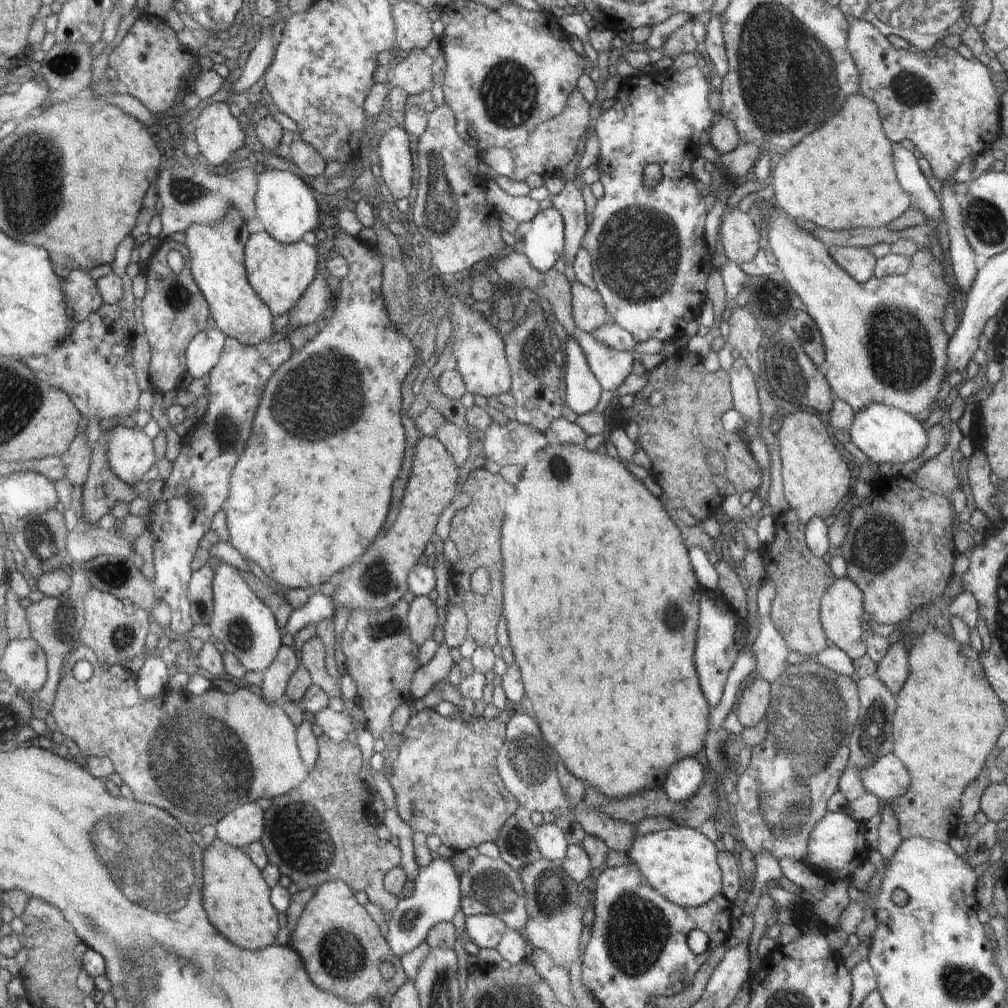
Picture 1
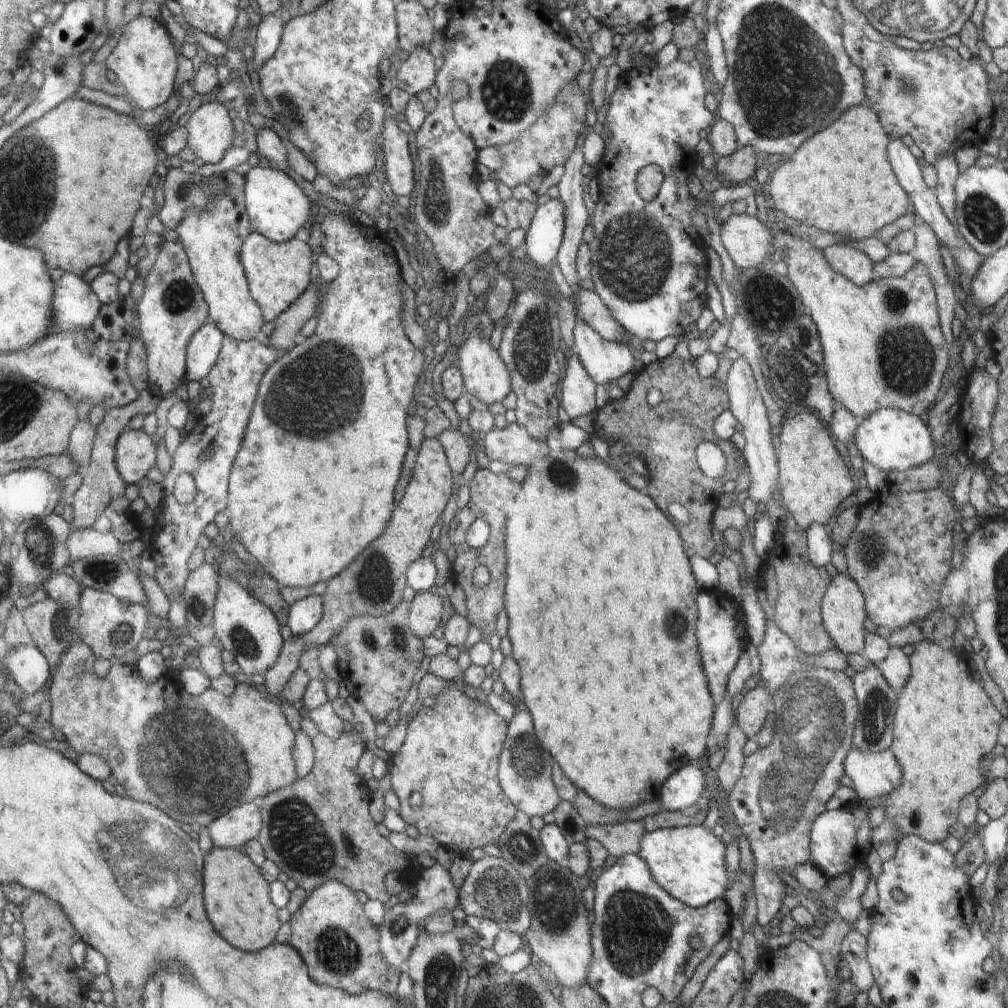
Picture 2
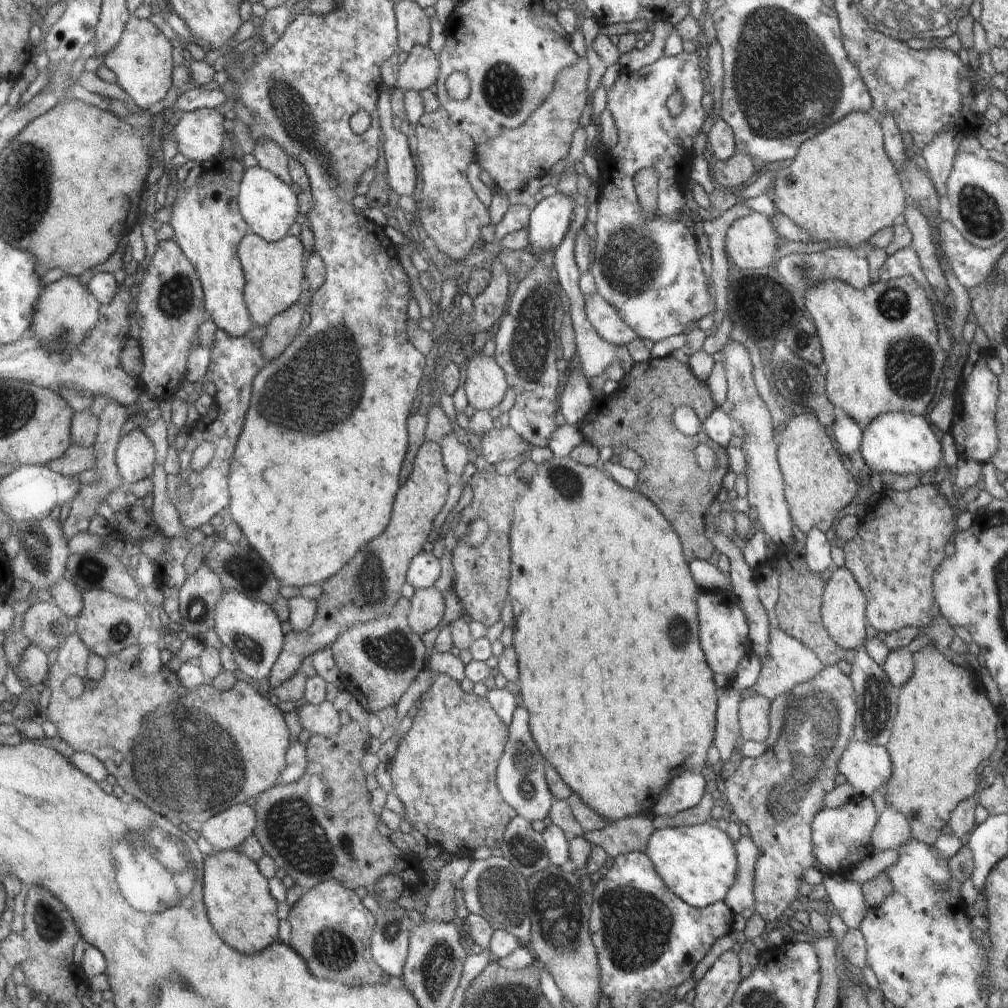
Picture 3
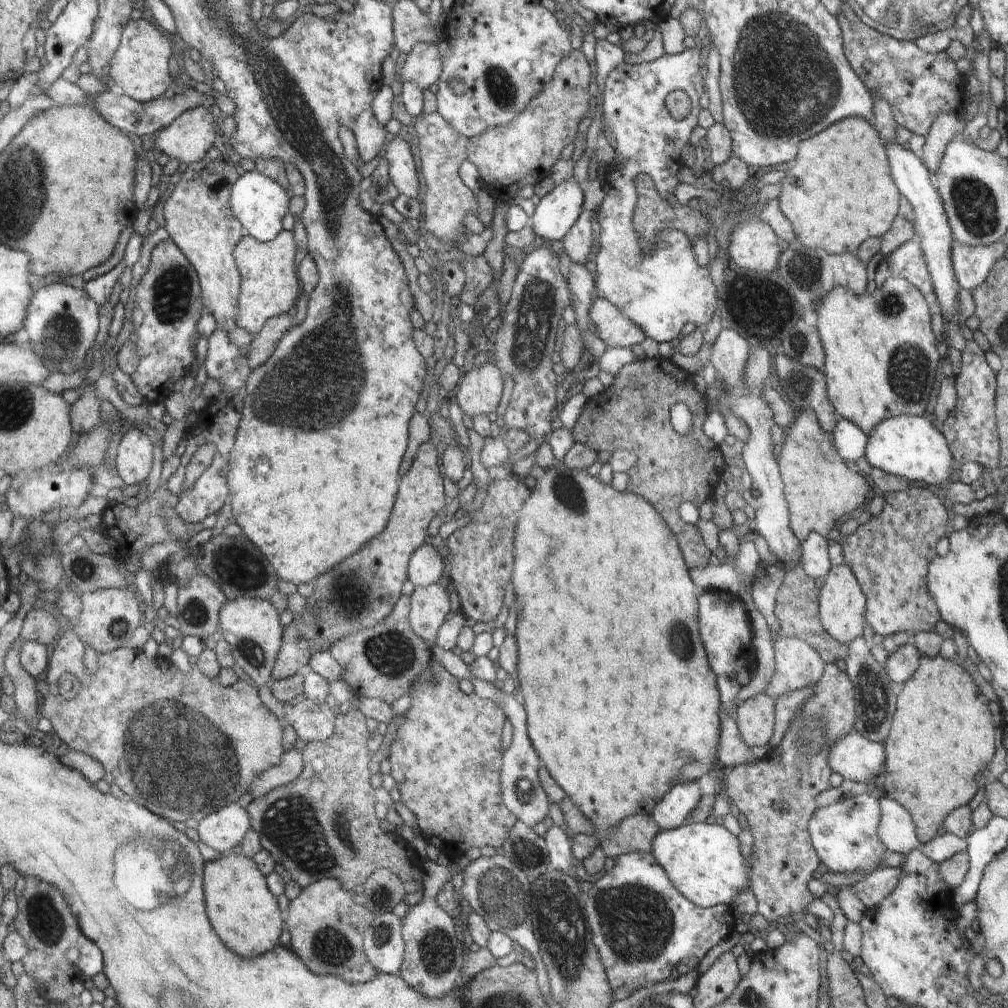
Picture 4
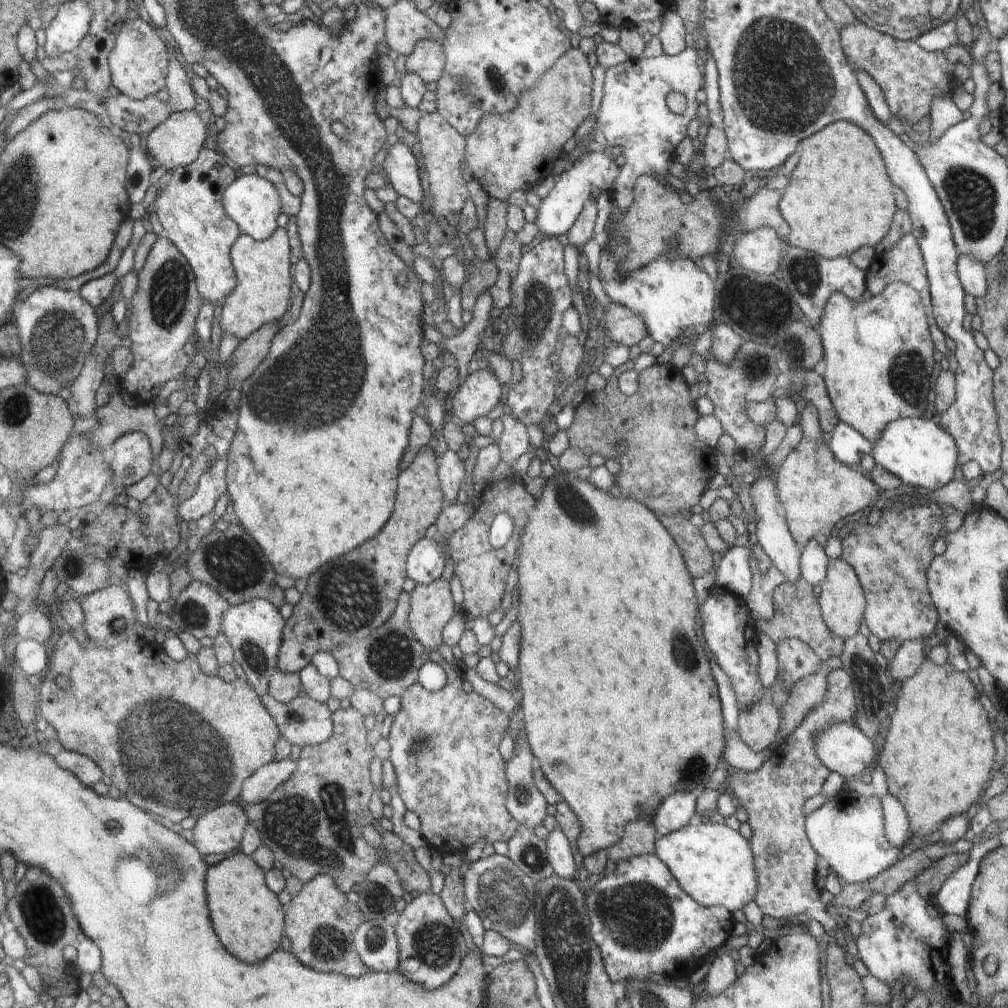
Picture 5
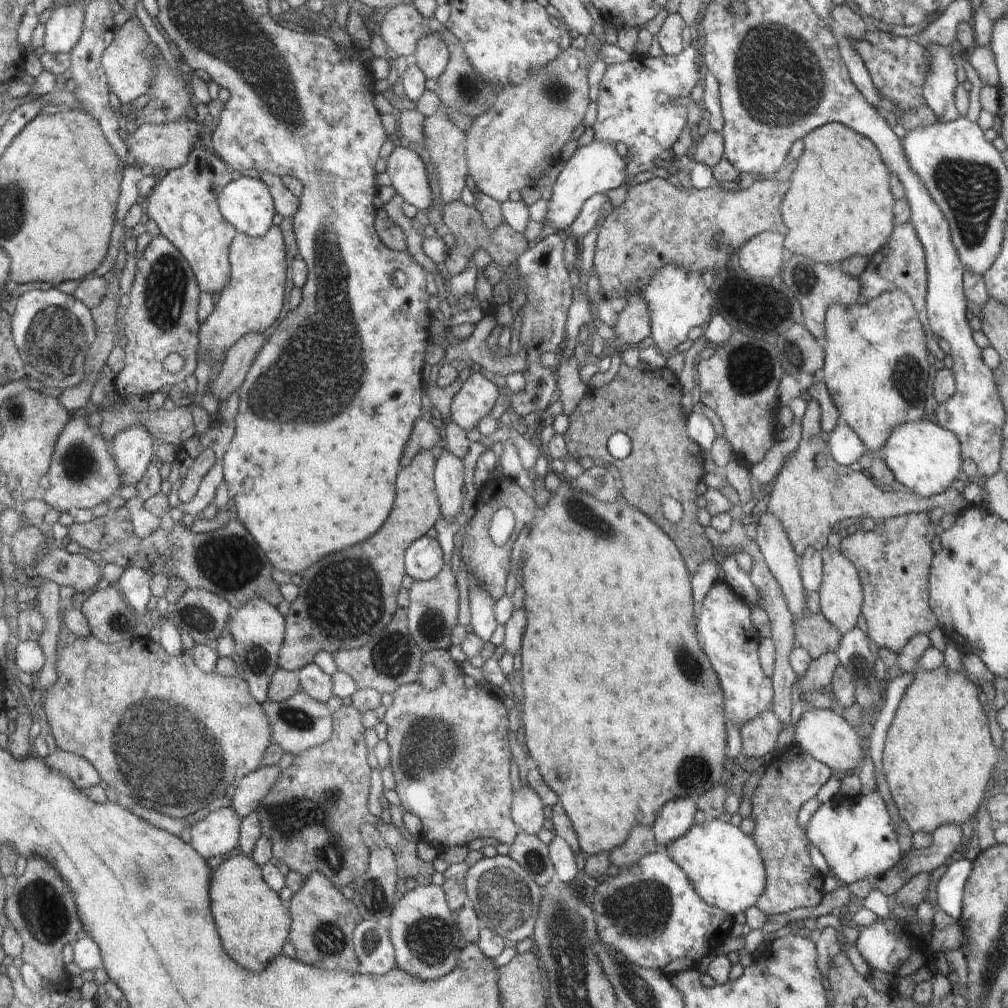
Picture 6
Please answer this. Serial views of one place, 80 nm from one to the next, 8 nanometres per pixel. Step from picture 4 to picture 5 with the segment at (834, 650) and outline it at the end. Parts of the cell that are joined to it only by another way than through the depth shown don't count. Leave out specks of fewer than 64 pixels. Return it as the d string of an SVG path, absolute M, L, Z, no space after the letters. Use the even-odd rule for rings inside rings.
M800 578L795 583L782 583L774 590L775 613L773 619L768 622L757 621L757 630L765 632L770 640L775 643L779 641L795 638L800 642L805 642L822 660L841 656L845 650L845 639L838 637L826 626L821 617L821 607L818 598L814 595L813 586L806 582L805 578Z

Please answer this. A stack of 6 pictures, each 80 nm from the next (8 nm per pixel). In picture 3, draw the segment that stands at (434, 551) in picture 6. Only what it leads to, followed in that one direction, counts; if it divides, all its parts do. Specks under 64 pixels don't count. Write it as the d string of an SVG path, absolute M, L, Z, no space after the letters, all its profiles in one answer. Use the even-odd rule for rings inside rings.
M428 549L425 553L417 554L410 561L406 580L415 589L425 589L439 585L440 577L442 577L440 561Z

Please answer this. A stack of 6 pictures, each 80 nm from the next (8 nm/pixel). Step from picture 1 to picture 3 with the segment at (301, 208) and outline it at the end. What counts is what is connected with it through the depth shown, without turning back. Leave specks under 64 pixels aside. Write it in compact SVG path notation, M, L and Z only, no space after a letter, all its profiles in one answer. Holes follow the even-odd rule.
M260 166L245 169L239 188L239 210L249 226L249 232L265 238L268 242L280 241L286 237L300 212L298 198L288 183Z

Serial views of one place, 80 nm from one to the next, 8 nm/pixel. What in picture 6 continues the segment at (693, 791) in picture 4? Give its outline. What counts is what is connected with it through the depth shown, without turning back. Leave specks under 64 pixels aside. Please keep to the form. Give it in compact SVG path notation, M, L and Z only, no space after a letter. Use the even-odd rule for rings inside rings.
M682 797L670 802L670 806L662 810L662 814L659 814L651 826L661 849L692 828L697 809L696 799Z

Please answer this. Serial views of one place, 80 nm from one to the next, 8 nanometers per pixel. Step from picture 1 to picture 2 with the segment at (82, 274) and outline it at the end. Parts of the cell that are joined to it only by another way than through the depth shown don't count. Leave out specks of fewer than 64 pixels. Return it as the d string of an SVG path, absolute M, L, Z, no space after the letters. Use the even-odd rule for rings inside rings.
M67 272L56 281L53 296L54 332L89 328L97 318L101 299L83 275Z

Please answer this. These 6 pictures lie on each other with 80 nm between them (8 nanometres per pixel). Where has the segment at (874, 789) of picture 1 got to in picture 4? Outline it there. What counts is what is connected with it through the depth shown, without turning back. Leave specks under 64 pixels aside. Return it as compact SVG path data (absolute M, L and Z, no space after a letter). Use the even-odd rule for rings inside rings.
M852 732L832 747L829 765L840 776L867 784L884 772L886 757L882 744Z

